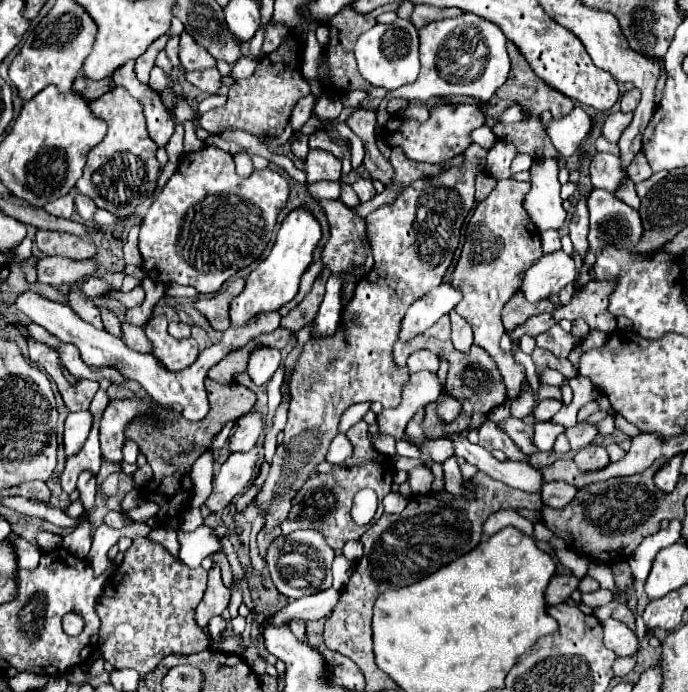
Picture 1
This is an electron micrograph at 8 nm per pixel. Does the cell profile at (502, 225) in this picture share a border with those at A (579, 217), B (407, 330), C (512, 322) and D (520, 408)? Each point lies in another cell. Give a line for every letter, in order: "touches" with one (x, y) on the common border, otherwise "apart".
A: apart
B: touches (459, 292)
C: touches (501, 312)
D: touches (519, 391)

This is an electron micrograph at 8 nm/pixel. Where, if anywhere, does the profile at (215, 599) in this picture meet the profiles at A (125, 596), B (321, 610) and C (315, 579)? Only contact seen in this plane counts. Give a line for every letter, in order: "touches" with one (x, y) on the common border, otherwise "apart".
A: touches (199, 603)
B: apart
C: apart

